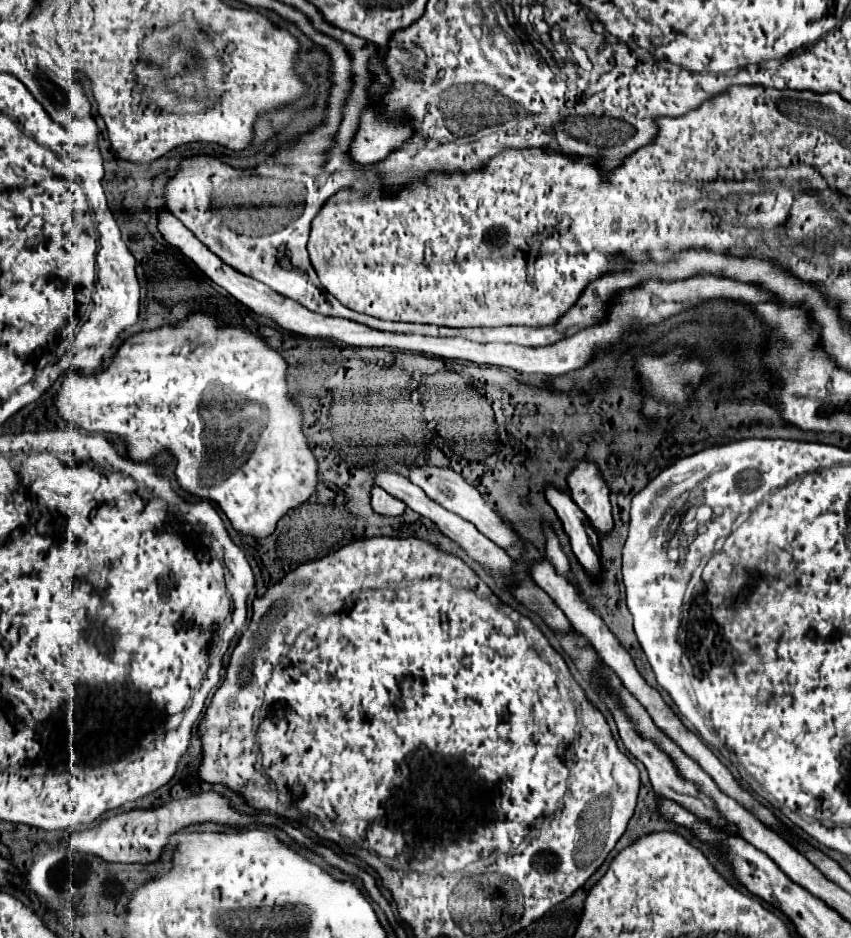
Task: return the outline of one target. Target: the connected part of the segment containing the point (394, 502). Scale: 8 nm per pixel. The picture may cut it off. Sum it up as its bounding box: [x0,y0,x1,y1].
[370,487,406,517]

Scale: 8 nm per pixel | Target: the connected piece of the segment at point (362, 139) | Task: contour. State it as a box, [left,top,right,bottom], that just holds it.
[350,109,410,165]

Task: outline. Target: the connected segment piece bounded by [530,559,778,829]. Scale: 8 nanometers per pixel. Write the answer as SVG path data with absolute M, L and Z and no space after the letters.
M542 559L542 563L538 561L538 563L530 565L530 573L532 573L532 577L534 577L534 583L536 583L538 587L542 587L542 589L554 599L554 603L564 611L564 615L568 617L568 621L572 623L572 627L578 629L582 635L586 635L586 637L590 639L590 643L594 645L594 649L598 651L598 655L602 657L602 661L608 663L608 665L616 671L616 675L618 675L618 677L622 679L622 683L624 683L624 687L646 707L646 711L650 713L650 717L654 719L654 723L656 723L658 727L662 727L662 731L664 731L666 735L670 735L670 739L676 741L696 763L700 763L700 767L702 767L704 771L708 771L708 775L716 781L716 785L718 785L728 797L732 797L732 799L736 799L738 803L742 803L742 805L744 805L746 809L750 809L762 823L766 823L770 829L774 829L774 823L778 823L778 819L776 819L766 807L762 807L748 791L744 791L744 789L736 783L736 779L732 777L732 773L714 757L714 753L702 743L700 737L696 737L694 733L690 733L690 731L682 725L682 721L680 721L680 719L668 709L668 705L662 701L660 693L658 693L656 689L652 689L652 687L640 677L640 673L636 671L634 661L632 661L632 657L628 655L628 651L624 651L624 647L620 645L620 641L618 641L618 639L610 633L610 629L602 623L600 615L596 615L594 611L590 611L590 607L586 607L586 603L576 595L576 589L568 583L568 579L562 577L562 575L558 575L556 569L548 563L548 559Z

